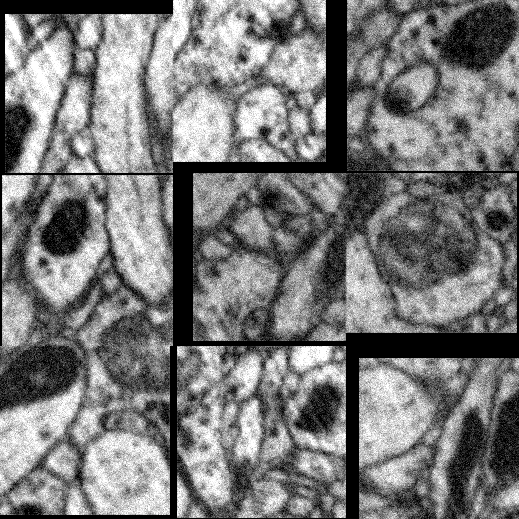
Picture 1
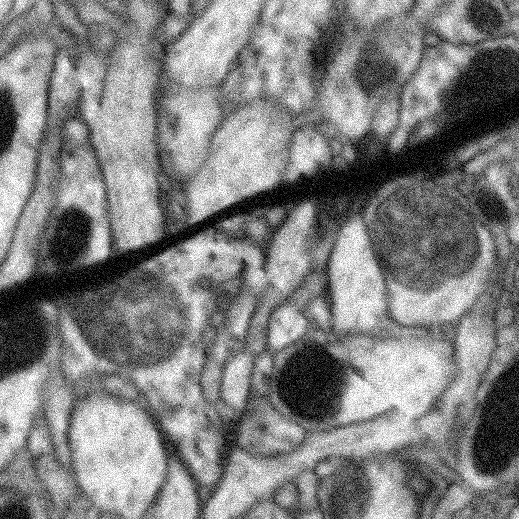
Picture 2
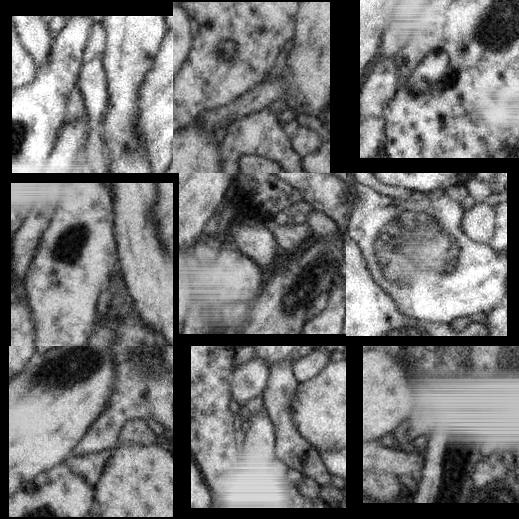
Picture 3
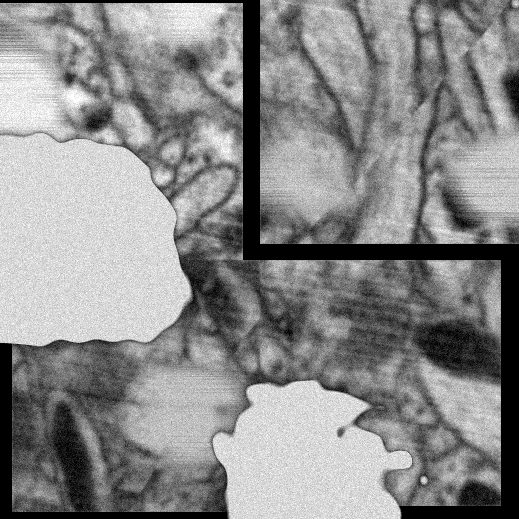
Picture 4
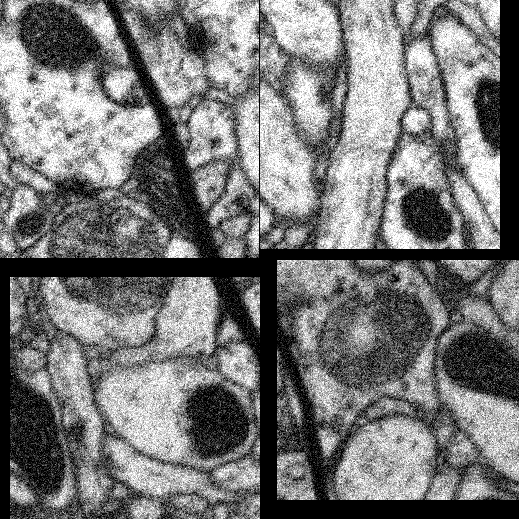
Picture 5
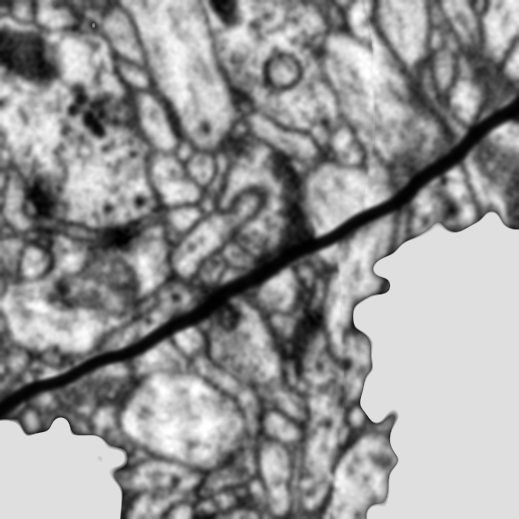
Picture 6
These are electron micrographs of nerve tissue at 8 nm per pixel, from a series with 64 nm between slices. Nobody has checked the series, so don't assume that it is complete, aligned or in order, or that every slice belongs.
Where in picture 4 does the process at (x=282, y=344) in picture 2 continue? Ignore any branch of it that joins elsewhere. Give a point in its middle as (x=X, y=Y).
(x=207, y=351)

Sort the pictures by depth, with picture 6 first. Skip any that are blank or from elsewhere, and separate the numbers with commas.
6, 3, 4, 1, 5, 2

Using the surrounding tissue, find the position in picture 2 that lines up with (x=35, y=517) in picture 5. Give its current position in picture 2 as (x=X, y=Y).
(x=502, y=499)

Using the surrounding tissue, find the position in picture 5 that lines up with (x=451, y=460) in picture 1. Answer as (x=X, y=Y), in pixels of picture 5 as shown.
(x=98, y=462)

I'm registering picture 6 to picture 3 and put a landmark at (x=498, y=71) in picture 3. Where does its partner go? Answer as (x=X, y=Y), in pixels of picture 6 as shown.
(x=40, y=111)

